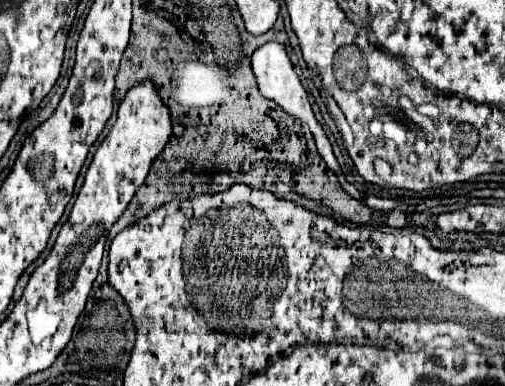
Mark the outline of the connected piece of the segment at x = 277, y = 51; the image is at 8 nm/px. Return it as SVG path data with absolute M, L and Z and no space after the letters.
M269 41L269 43L265 43L263 47L259 47L259 49L253 53L253 57L251 57L251 69L253 69L253 73L255 73L255 79L257 79L257 85L259 85L261 95L263 95L265 99L275 101L283 111L289 111L289 115L299 117L301 121L305 121L305 123L309 125L309 129L311 129L311 133L313 133L313 139L315 139L315 143L317 143L317 151L319 151L319 155L323 157L323 161L327 163L327 167L339 177L341 187L343 187L347 193L351 193L355 199L363 199L363 195L361 195L351 183L345 181L345 175L341 173L341 167L339 167L339 163L337 163L337 159L335 159L335 155L333 155L331 143L329 143L325 131L321 129L321 125L317 123L317 119L315 119L315 115L313 115L313 111L311 111L307 91L303 89L299 77L295 75L293 63L289 61L289 57L287 57L283 45L279 45L277 41Z

